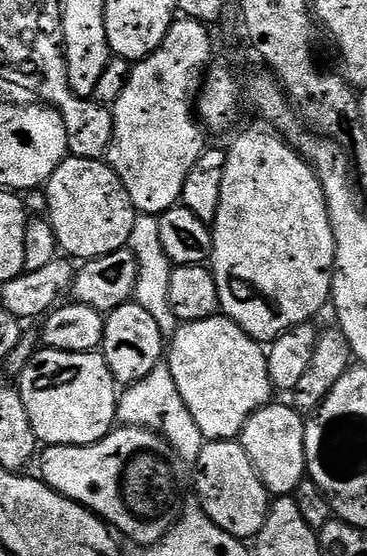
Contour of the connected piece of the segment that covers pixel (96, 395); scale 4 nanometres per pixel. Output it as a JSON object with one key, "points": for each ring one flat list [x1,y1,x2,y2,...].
{"points":[[41,348,34,353,21,369,19,389,31,428,35,428,38,443,45,446,86,446,95,444,108,436,117,422,117,399,119,384,113,379,109,365,105,363,104,353,63,352]]}

